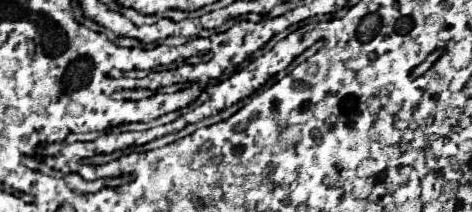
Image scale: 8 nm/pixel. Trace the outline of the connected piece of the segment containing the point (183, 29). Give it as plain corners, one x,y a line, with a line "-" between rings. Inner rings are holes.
202,18
185,19
181,22
174,22
174,24
176,24
176,36
180,35
187,38
197,36
197,34
202,30
199,26
201,19

